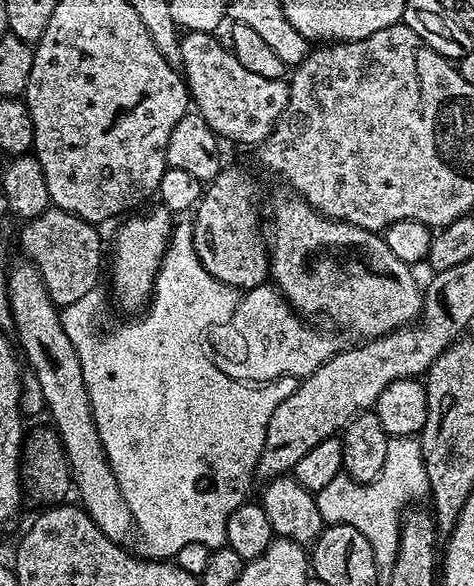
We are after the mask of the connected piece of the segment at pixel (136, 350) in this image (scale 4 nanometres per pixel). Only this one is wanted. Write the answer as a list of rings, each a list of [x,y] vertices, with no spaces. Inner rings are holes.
[[[178,221],[173,224],[170,242],[167,245],[166,252],[163,253],[163,259],[154,281],[153,294],[149,298],[148,306],[144,311],[146,316],[143,319],[138,319],[135,323],[126,323],[123,327],[118,327],[115,331],[108,332],[106,336],[97,335],[94,332],[94,323],[90,320],[90,315],[96,314],[102,307],[102,295],[100,292],[101,290],[95,289],[84,293],[84,297],[80,297],[80,301],[72,301],[72,305],[61,308],[58,316],[60,317],[60,325],[64,325],[64,333],[68,333],[76,353],[80,357],[80,365],[82,366],[88,397],[92,405],[94,424],[100,433],[102,448],[108,457],[112,473],[116,477],[120,493],[124,495],[124,501],[128,503],[128,509],[132,511],[134,526],[140,539],[142,535],[142,543],[146,546],[145,554],[149,558],[159,561],[170,561],[178,556],[180,549],[184,549],[184,545],[195,543],[211,549],[224,547],[226,546],[226,519],[236,506],[236,498],[234,499],[234,471],[246,471],[249,467],[250,470],[257,468],[260,441],[266,437],[266,426],[272,417],[272,409],[276,409],[276,405],[280,401],[284,401],[284,397],[290,395],[292,390],[291,380],[283,377],[274,380],[272,383],[251,385],[241,379],[228,377],[228,373],[224,373],[214,364],[213,358],[211,358],[207,348],[204,346],[204,336],[215,325],[230,318],[230,314],[236,309],[240,295],[235,288],[224,285],[224,281],[216,281],[216,277],[212,277],[212,273],[208,273],[208,269],[204,269],[204,265],[194,248],[193,222],[186,221],[186,223],[180,223]],[[209,475],[211,481],[214,482],[214,488],[210,488],[208,484],[202,483],[202,479],[208,478]]]

